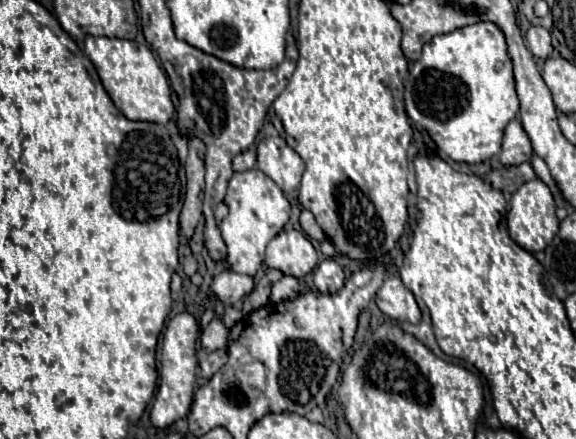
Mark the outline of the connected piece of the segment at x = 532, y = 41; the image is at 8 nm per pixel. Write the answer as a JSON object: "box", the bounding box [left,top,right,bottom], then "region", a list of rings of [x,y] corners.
{"box":[526,26,552,58],"region":[[[532,26],[526,32],[526,42],[528,42],[528,50],[536,56],[536,58],[548,58],[552,54],[552,40],[550,40],[550,32],[542,26]]]}

